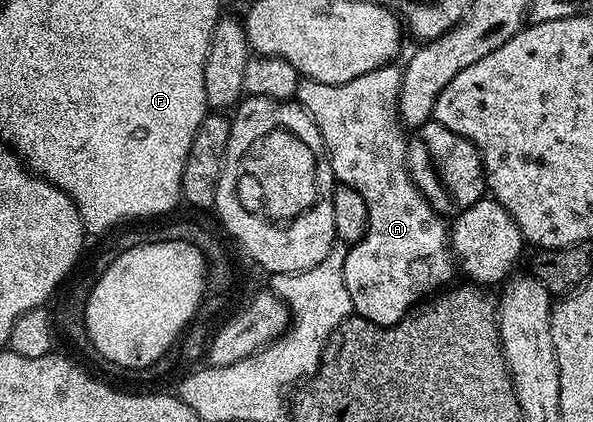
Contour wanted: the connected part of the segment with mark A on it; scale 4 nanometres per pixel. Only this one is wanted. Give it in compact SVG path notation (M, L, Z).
M389 64L354 80L346 80L346 84L322 84L313 78L304 78L298 84L295 96L295 101L304 107L314 124L318 124L337 183L354 188L354 192L366 200L370 224L366 228L366 236L348 246L344 275L353 311L379 326L398 324L398 320L408 315L413 306L447 287L453 281L452 270L454 274L449 223L425 200L408 174L408 138L398 113L401 73L399 65Z

